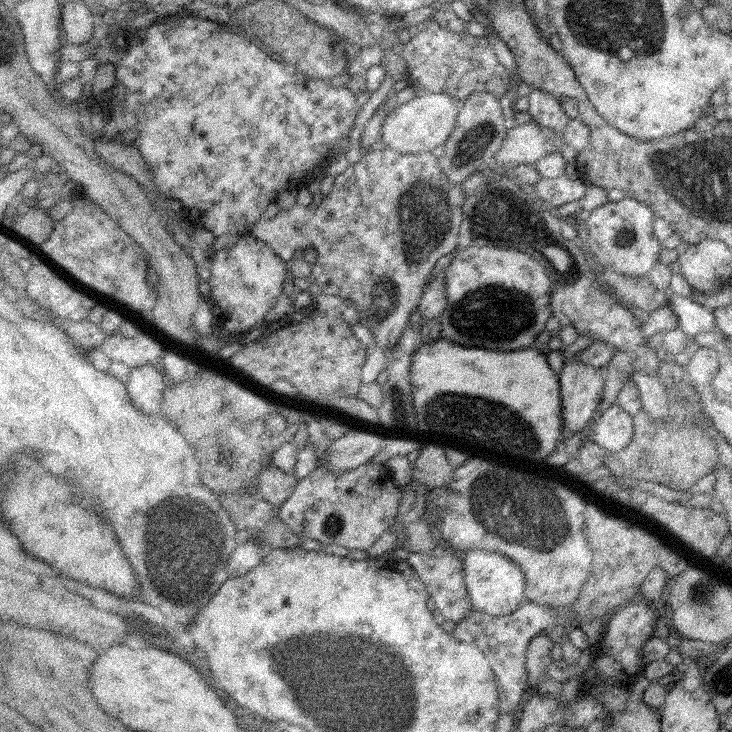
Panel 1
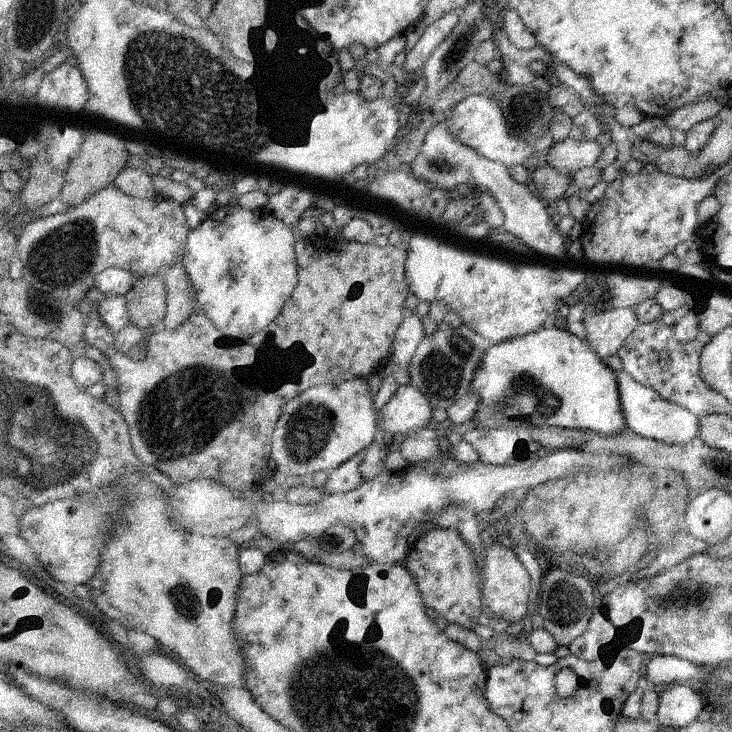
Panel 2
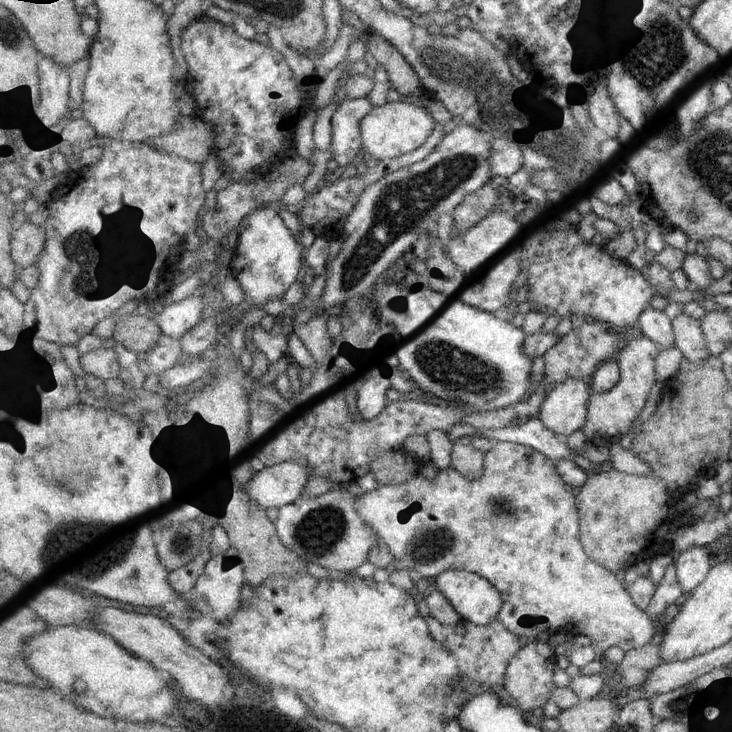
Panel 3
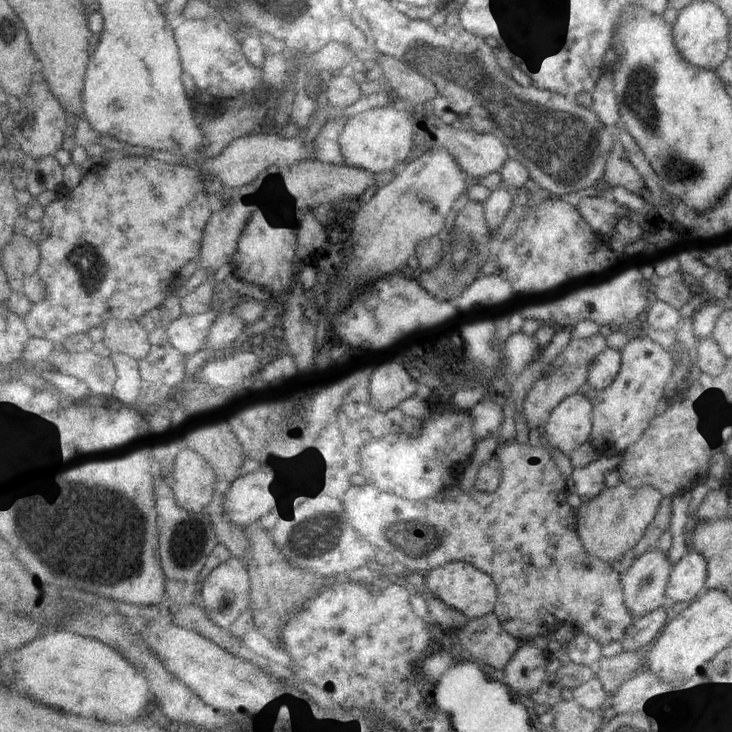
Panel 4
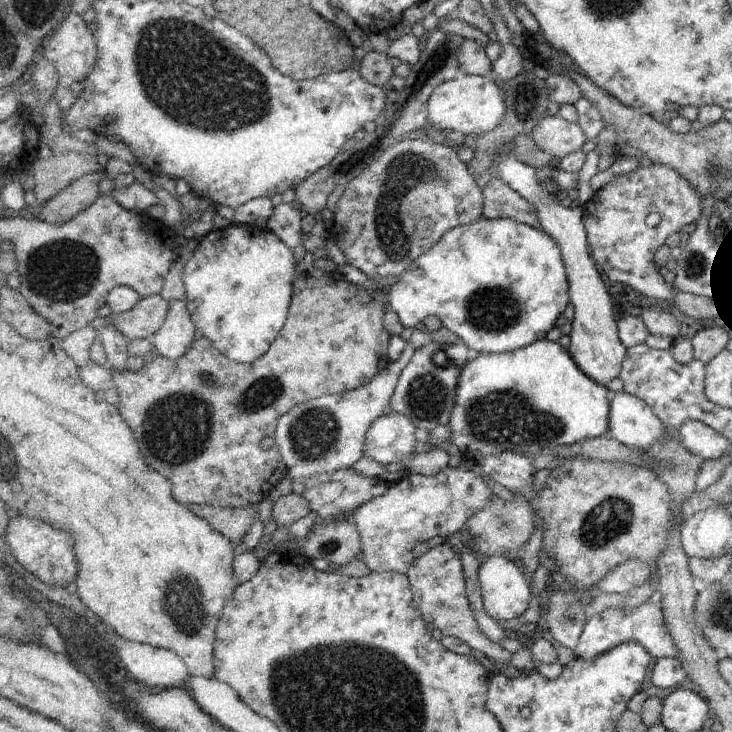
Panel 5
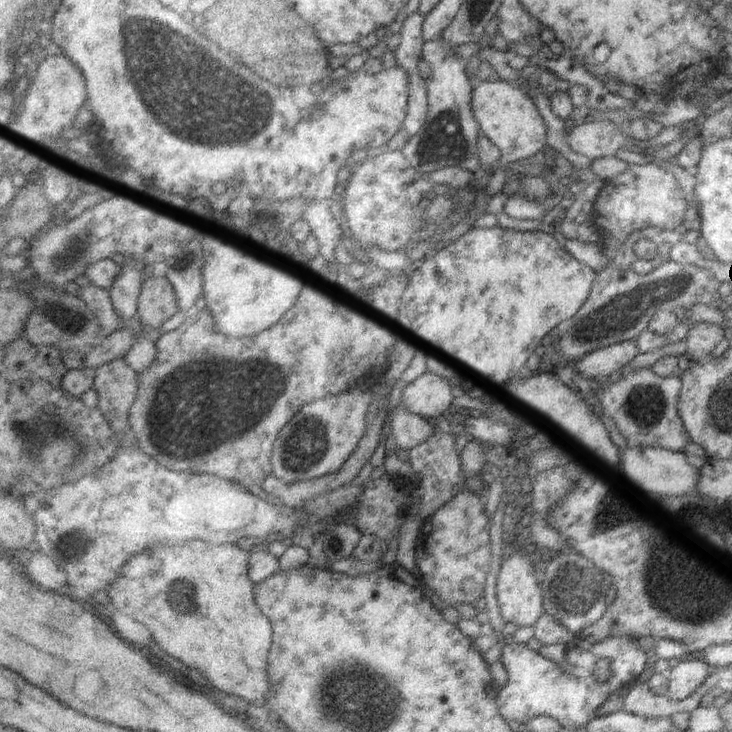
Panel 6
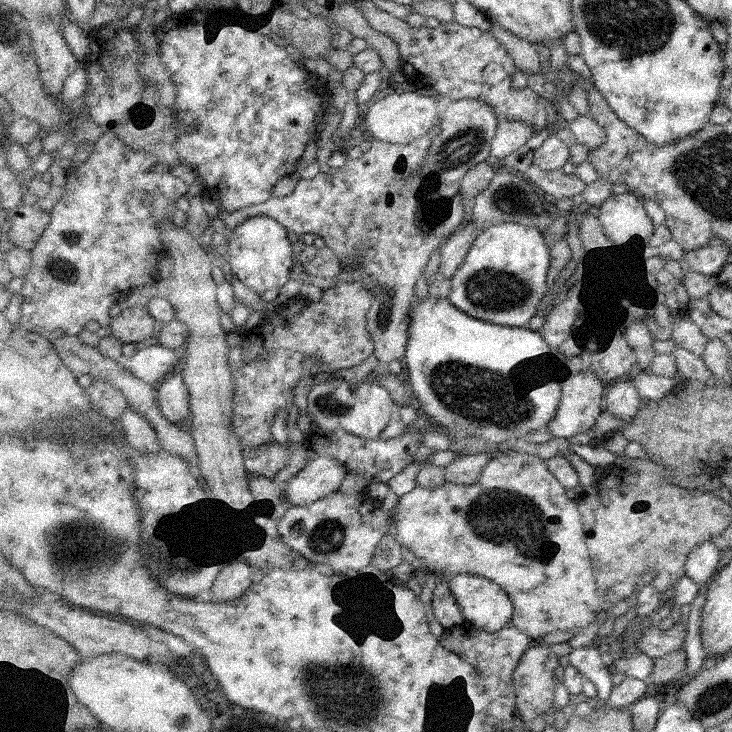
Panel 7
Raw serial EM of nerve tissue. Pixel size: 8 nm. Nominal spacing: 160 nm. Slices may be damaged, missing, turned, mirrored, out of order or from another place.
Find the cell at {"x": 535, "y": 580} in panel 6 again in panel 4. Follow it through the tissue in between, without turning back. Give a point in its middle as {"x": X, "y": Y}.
{"x": 461, "y": 586}

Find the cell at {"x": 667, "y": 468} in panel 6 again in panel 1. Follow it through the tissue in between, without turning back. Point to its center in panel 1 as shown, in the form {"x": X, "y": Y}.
{"x": 614, "y": 429}

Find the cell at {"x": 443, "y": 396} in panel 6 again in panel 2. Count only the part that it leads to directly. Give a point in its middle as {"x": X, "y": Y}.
{"x": 409, "y": 409}

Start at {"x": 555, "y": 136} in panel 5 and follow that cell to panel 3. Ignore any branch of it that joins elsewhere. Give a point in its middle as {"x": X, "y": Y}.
{"x": 509, "y": 157}

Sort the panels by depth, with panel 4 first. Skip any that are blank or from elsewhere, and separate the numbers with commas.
4, 3, 7, 1, 5, 2, 6

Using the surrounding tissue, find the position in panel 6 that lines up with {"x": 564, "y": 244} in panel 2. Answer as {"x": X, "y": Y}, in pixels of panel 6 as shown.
{"x": 566, "y": 228}

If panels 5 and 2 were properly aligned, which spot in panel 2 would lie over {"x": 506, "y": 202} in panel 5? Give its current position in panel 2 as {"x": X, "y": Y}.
{"x": 499, "y": 229}

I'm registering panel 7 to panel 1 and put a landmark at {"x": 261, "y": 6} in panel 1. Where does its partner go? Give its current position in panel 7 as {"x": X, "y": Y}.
{"x": 264, "y": 0}

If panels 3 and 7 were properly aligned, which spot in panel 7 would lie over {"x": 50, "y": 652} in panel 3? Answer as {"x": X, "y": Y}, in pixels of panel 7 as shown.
{"x": 63, "y": 670}

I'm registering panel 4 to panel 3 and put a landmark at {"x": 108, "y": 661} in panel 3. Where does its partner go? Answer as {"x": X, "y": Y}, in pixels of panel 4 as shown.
{"x": 116, "y": 667}

